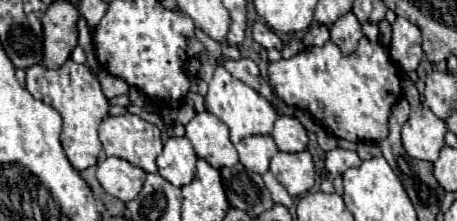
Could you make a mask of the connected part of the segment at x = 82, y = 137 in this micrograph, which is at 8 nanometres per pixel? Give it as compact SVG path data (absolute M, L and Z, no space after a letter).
M68 59L58 69L48 69L44 65L34 65L26 71L26 89L30 95L46 105L52 105L62 115L62 147L76 171L84 171L96 165L98 155L102 151L102 143L98 139L98 127L104 117L108 117L108 99L102 93L98 79L86 65L78 65Z

